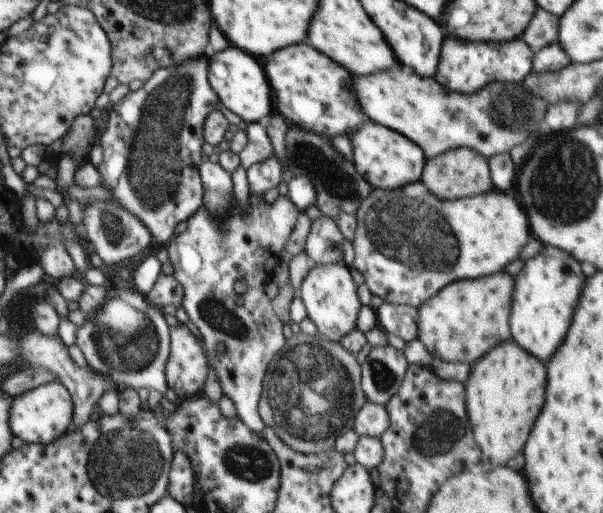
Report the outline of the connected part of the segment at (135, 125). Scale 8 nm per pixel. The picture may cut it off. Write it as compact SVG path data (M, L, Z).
M209 50L208 53L202 54L202 56L185 59L182 64L174 65L174 68L157 68L140 89L130 91L120 102L111 104L110 116L108 116L106 121L106 131L101 135L98 142L98 145L102 146L104 156L104 160L102 160L100 166L97 167L98 172L100 172L100 178L102 178L101 185L112 192L112 196L114 196L114 200L116 200L115 203L120 204L120 206L130 212L130 214L134 214L140 222L144 222L144 226L150 228L154 238L161 241L163 246L169 245L170 241L175 237L173 235L174 230L179 222L188 220L197 210L203 207L203 184L198 170L202 164L202 146L205 142L204 122L206 122L206 118L216 110L219 99L208 80L208 64L210 64L208 55L210 53L211 51Z

